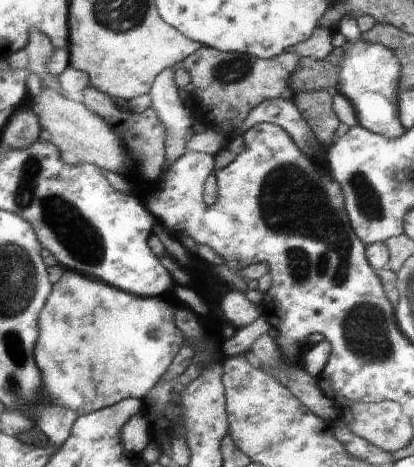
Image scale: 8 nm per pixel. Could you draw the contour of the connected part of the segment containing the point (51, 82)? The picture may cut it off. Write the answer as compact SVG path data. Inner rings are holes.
M34 29L34 33L30 33L30 41L28 45L24 46L26 53L28 53L28 70L36 73L44 88L56 89L58 93L62 93L58 89L58 81L56 77L52 77L46 69L46 60L52 51L53 43L50 43L50 37L42 30Z

